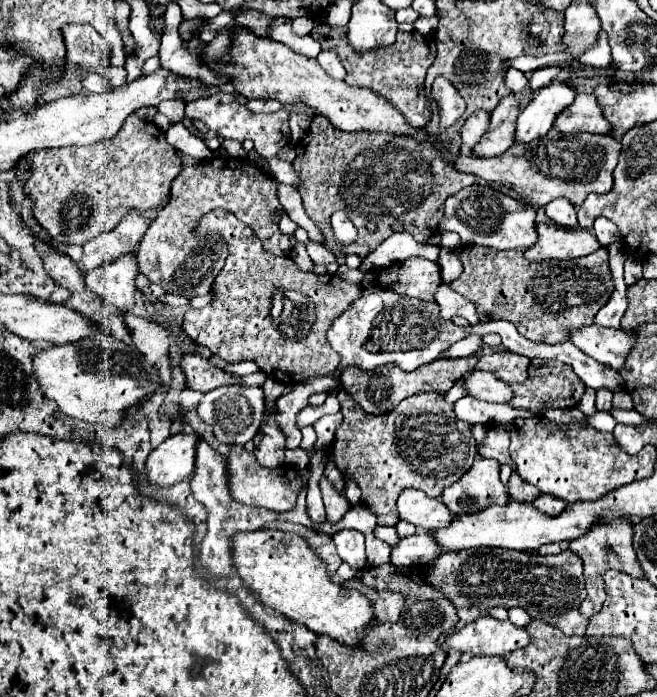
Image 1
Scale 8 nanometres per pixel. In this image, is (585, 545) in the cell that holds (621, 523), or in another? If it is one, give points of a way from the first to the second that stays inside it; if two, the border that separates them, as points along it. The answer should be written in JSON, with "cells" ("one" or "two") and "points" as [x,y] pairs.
{"cells":"one","points":[[590,538]]}

